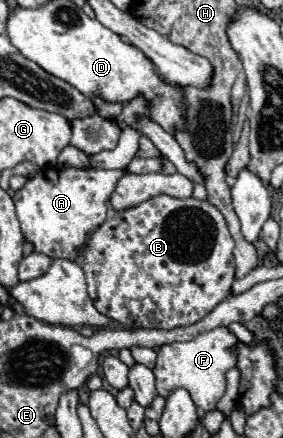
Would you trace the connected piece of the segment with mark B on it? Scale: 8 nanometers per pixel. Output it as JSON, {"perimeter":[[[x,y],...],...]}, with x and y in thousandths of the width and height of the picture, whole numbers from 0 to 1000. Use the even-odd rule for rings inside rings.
{"perimeter":[[[551,447],[530,452],[473,475],[452,479],[424,479],[424,484],[389,484],[382,502],[325,534],[325,543],[311,543],[304,562],[297,562],[297,598],[290,598],[290,616],[304,626],[304,644],[311,644],[311,676],[332,689],[339,708],[367,721],[382,721],[389,731],[445,744],[445,749],[565,749],[565,753],[601,753],[601,749],[629,749],[629,744],[671,744],[693,740],[707,726],[721,726],[728,717],[742,717],[792,680],[806,680],[820,644],[827,644],[827,589],[820,589],[820,566],[827,553],[813,543],[806,516],[792,493],[777,489],[770,475],[756,475],[742,461],[714,461],[693,452],[608,452],[608,447]]]}

